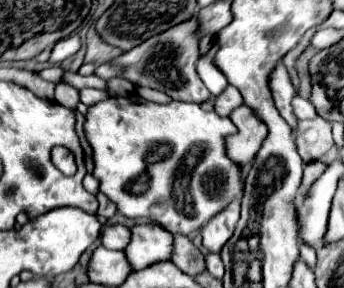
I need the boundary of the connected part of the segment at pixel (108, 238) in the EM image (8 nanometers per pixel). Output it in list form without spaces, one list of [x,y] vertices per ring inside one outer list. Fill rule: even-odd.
[[[112,225],[112,227],[106,227],[104,229],[102,245],[106,249],[122,251],[124,245],[128,245],[128,241],[130,241],[130,229],[128,227],[124,227],[124,225]]]

